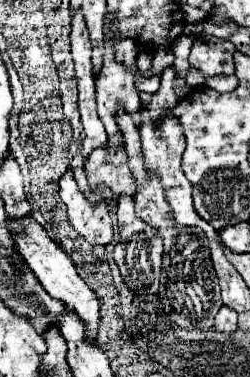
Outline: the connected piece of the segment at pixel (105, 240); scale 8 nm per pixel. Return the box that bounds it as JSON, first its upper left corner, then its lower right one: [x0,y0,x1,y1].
[59,168,113,244]

